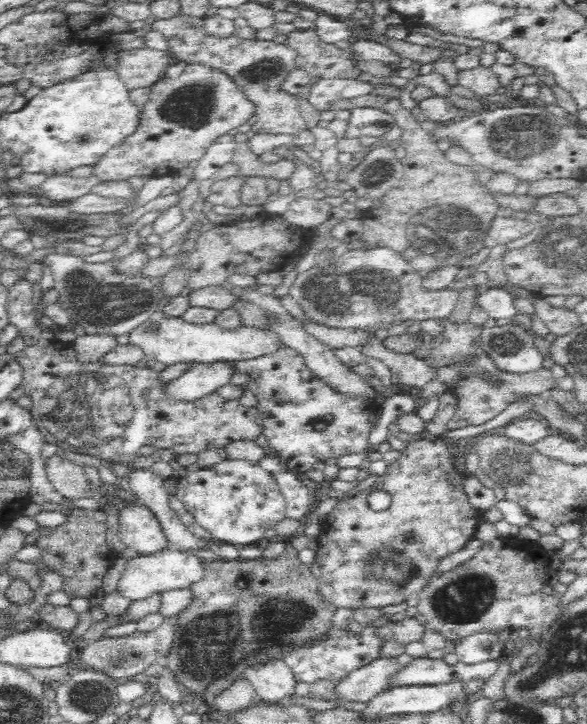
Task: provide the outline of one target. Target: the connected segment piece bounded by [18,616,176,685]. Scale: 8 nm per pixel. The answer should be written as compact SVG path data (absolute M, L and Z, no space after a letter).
M175 616L168 617L164 623L156 630L141 634L134 632L130 636L123 638L101 638L93 644L86 644L76 656L74 660L66 662L60 666L50 668L39 668L38 666L21 666L21 670L28 672L36 681L44 684L52 684L52 682L66 681L71 675L80 669L89 669L97 672L105 672L110 678L118 681L131 678L142 678L144 671L156 662L161 662L170 650L172 644L172 636L174 636L174 624L176 624Z

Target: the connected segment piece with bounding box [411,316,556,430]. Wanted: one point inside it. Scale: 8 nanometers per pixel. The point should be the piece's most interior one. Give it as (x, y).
(482, 390)

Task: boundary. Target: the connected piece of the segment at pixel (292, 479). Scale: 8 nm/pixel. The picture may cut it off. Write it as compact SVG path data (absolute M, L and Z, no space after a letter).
M284 469L274 477L285 500L286 517L299 520L299 518L308 516L311 507L309 494L298 475Z

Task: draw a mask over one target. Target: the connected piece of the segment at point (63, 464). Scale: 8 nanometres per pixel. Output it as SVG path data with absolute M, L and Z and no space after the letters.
M57 453L44 456L44 466L48 472L46 477L58 492L72 499L88 498L86 494L90 494L91 490L86 486L87 477L82 466L74 464Z

